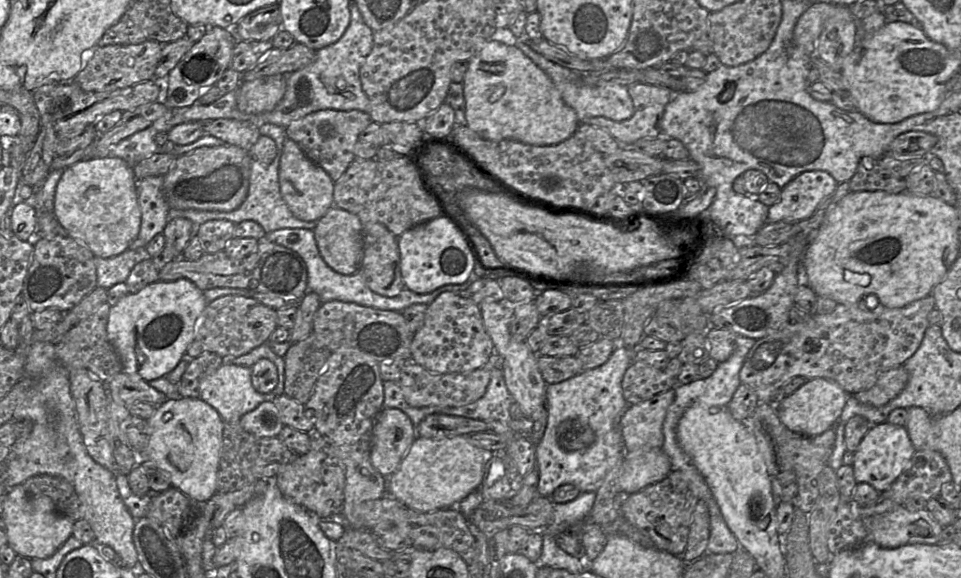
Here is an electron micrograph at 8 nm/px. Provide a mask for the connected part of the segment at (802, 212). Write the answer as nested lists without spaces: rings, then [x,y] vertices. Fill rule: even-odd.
[[[826,171],[802,172],[782,188],[779,201],[768,209],[767,223],[794,223],[810,218],[832,196],[838,184]]]

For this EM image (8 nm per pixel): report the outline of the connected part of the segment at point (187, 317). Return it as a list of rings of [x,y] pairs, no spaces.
[[[185,278],[173,281],[158,280],[137,293],[128,293],[119,299],[110,307],[106,331],[110,343],[121,360],[122,372],[136,374],[145,381],[150,381],[163,377],[173,370],[193,340],[197,321],[206,305],[203,291]]]

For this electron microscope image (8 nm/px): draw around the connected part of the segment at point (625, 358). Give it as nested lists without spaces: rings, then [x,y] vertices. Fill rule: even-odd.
[[[617,343],[603,365],[547,385],[547,425],[542,439],[536,445],[539,495],[550,497],[555,489],[565,484],[576,486],[582,493],[596,492],[618,459],[624,457],[621,418],[629,404],[623,395],[622,381],[626,370],[634,362],[635,350]],[[572,419],[586,422],[595,433],[595,441],[584,450],[566,451],[557,442],[559,424]]]

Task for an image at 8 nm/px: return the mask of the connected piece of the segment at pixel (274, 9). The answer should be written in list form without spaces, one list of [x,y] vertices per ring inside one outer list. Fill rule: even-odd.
[[[279,2],[259,8],[243,17],[232,29],[239,40],[271,41],[282,29]]]

